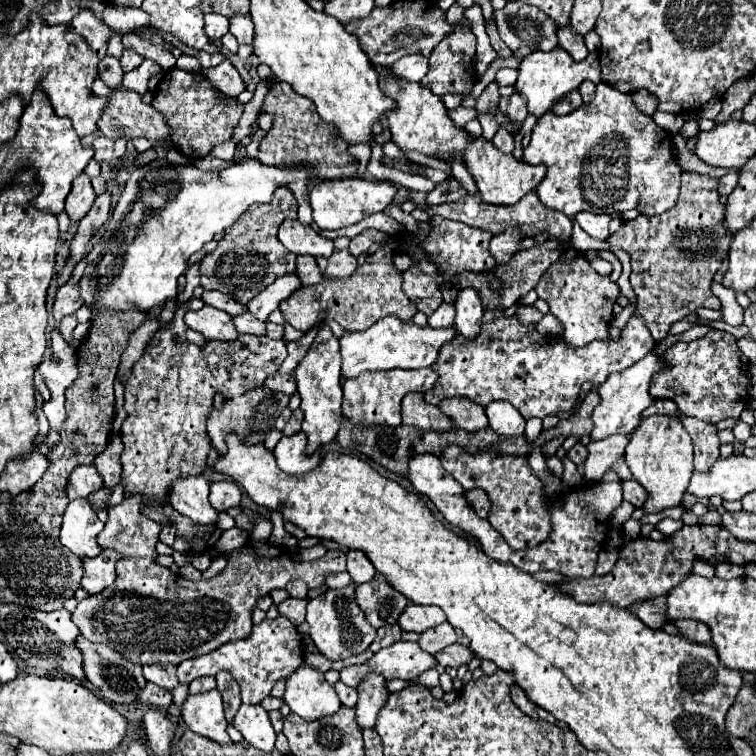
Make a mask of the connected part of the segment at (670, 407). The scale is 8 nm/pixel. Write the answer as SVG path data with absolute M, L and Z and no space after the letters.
M655 400L643 414L643 418L653 416L653 414L669 414L669 416L677 416L677 406L671 400Z

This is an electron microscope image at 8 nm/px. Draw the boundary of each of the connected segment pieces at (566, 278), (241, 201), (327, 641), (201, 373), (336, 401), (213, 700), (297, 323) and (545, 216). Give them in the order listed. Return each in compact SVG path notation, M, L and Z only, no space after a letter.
M563 248L557 262L553 262L539 278L535 292L547 300L551 314L563 324L563 338L571 346L585 346L597 338L607 338L607 328L613 320L613 304L617 302L619 286L607 276L599 276L587 258L575 248Z
M237 158L231 166L221 172L199 172L193 164L171 164L167 160L149 162L131 172L117 208L113 210L109 228L103 238L99 238L91 252L87 254L89 262L85 274L81 278L81 298L93 310L141 310L149 312L155 306L165 306L167 298L177 296L177 278L185 272L187 260L193 252L201 250L205 242L213 240L215 234L225 232L241 218L241 214L251 204L267 204L273 200L273 186L289 188L299 202L299 220L303 224L311 224L311 206L309 206L309 182L317 180L313 172L305 166L301 170L295 168L279 168L265 166L257 158Z
M355 584L343 586L337 590L325 590L307 604L307 622L309 636L315 642L317 650L329 660L341 660L341 654L359 654L369 648L375 640L377 630L365 620L365 614L355 602Z
M177 312L171 322L161 326L155 336L149 340L143 356L135 362L133 372L129 380L125 382L125 412L127 418L121 426L121 438L125 444L125 450L121 454L123 464L123 484L125 484L125 496L131 492L143 494L143 502L165 502L165 492L169 490L169 482L175 482L183 476L199 474L207 468L207 454L211 450L211 438L207 436L207 418L209 410L213 408L213 396L217 392L211 370L203 370L205 358L203 358L203 346L207 340L189 330L183 322L183 312Z
M323 324L315 336L315 342L311 344L309 352L303 356L303 360L293 370L295 382L297 382L297 394L301 396L301 410L305 414L303 418L303 432L307 434L307 450L313 454L319 446L335 440L339 424L341 424L341 398L343 390L339 384L341 376L341 352L339 352L339 340L333 336L331 328Z
M209 690L205 694L189 694L183 708L181 718L185 720L187 728L211 738L219 744L229 744L227 736L227 720L223 714L223 702L219 690Z
M381 246L367 256L365 264L359 266L353 276L345 280L325 278L317 286L301 286L287 300L281 302L279 310L293 328L303 332L307 332L323 312L333 312L335 320L347 332L363 332L373 326L379 318L389 314L399 316L403 322L409 322L413 318L417 308L413 306L413 302L409 302L409 298L401 290L401 284L403 276L401 270L397 270L393 264L393 252L387 250L387 246Z
M411 191L409 199L417 204L417 207L423 209L428 213L430 217L443 216L443 218L449 218L449 220L459 220L459 222L465 222L467 226L475 226L475 228L485 228L493 234L501 234L503 230L507 230L509 226L519 226L523 230L525 236L537 236L541 232L547 232L551 240L569 240L571 238L571 220L561 214L561 212L555 212L551 208L547 208L539 198L537 198L537 192L529 192L525 194L525 198L513 206L495 206L495 204L487 204L479 198L479 194L473 194L473 196L465 196L461 198L461 202L447 202L447 204L441 204L441 206L429 206L425 200L426 193L417 191Z

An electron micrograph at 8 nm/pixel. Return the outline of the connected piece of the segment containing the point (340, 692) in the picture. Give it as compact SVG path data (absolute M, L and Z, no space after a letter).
M337 682L337 684L335 684L335 692L337 692L337 696L339 696L339 700L341 700L343 706L353 708L353 706L357 704L357 690L355 690L355 688L345 686L343 682Z

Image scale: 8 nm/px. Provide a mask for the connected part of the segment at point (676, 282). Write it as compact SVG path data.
M685 172L681 176L681 194L673 210L667 210L665 214L647 216L639 214L635 220L627 220L621 224L621 228L609 238L611 244L621 246L631 256L631 286L637 296L637 314L647 322L647 328L651 330L653 338L661 342L671 324L677 320L683 320L685 316L693 314L697 308L713 308L721 310L719 298L711 292L711 280L715 272L721 268L721 262L727 258L729 244L731 244L731 232L723 226L725 218L725 206L719 200L717 194L717 178Z

